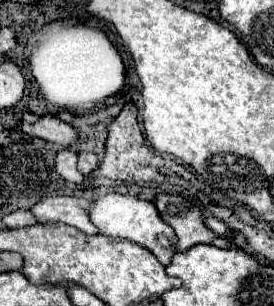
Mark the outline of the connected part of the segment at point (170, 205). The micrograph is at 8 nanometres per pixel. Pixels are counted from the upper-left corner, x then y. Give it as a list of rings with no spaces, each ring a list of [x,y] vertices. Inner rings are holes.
[[[158,195],[156,197],[156,209],[160,211],[160,217],[176,231],[178,235],[178,251],[190,249],[198,243],[216,245],[222,249],[230,249],[232,243],[228,239],[216,237],[202,219],[202,211],[192,205],[188,199],[180,195]]]

